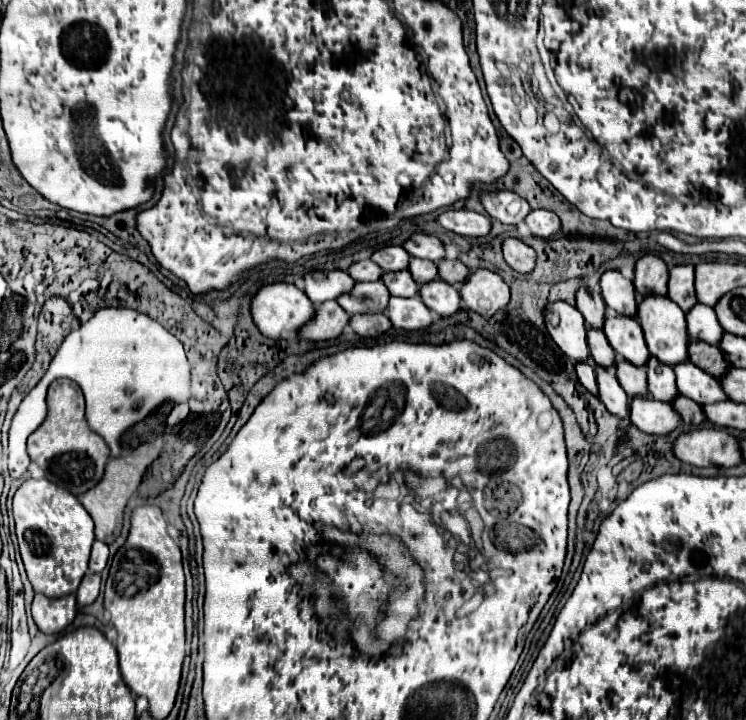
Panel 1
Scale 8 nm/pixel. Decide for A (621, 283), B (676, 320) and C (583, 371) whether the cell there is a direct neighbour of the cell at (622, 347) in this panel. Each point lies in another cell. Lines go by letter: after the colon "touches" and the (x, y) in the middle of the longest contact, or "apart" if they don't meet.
A: touches (623, 314)
B: touches (643, 335)
C: apart

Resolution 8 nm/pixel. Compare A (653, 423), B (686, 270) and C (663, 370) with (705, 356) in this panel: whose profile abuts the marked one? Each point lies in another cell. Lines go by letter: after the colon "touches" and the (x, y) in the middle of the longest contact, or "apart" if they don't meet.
A: apart
B: apart
C: apart

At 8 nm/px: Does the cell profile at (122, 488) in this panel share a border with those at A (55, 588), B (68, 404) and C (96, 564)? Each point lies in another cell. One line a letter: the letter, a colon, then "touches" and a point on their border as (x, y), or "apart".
A: touches (89, 515)
B: touches (99, 480)
C: touches (101, 541)

